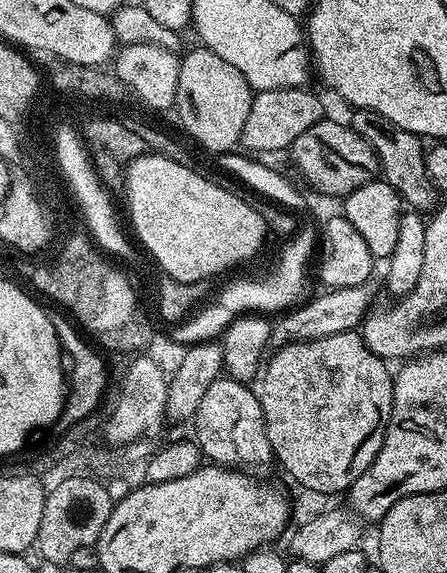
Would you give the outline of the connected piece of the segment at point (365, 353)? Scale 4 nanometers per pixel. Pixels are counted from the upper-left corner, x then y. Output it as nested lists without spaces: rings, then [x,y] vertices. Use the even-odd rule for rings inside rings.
[[[356,331],[288,343],[275,354],[273,359],[271,356],[267,360],[258,386],[266,433],[270,437],[275,462],[281,463],[288,470],[289,477],[308,491],[317,491],[320,495],[347,492],[354,481],[366,473],[378,449],[382,449],[388,418],[392,415],[394,375],[391,370],[388,372],[389,364],[376,356]]]

